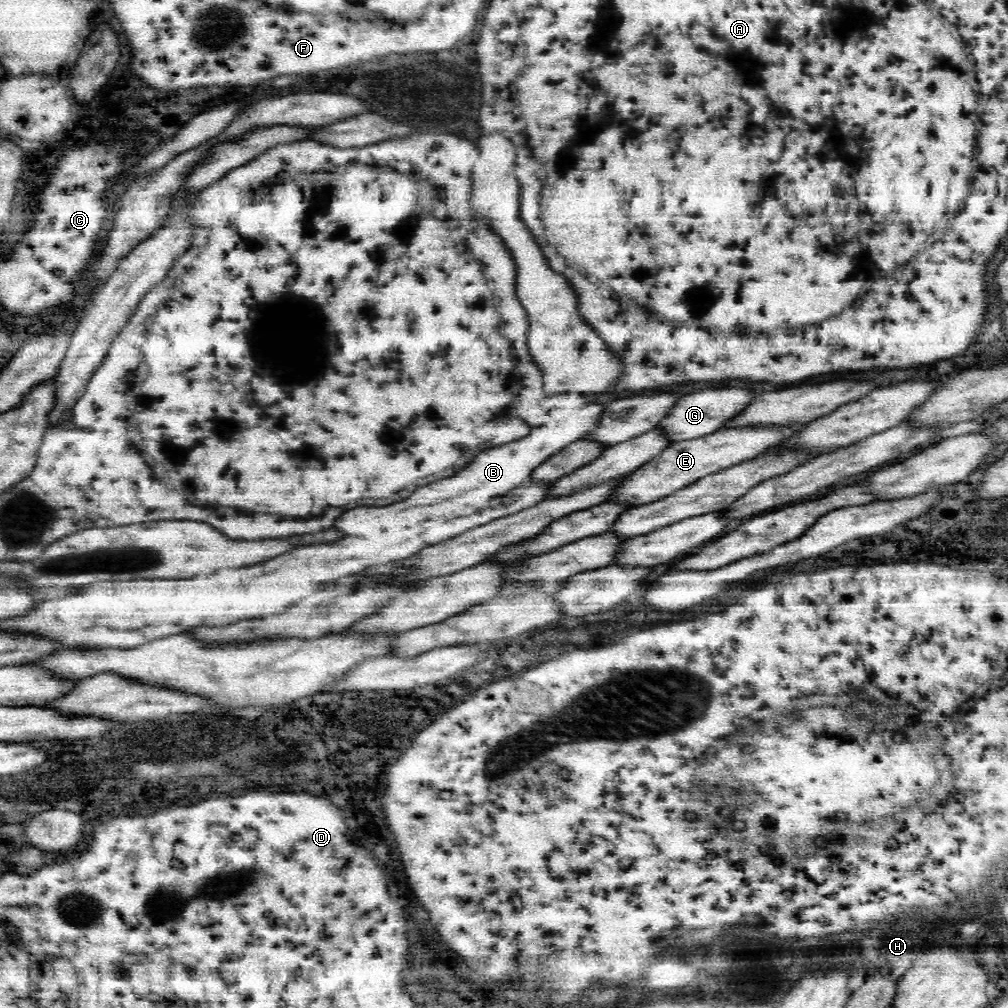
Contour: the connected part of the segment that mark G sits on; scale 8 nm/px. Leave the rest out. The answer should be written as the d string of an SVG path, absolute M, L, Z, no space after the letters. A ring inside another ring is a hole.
M726 386L706 388L700 392L690 393L682 396L656 427L666 433L666 437L670 439L670 444L674 441L689 441L693 438L700 438L722 429L726 422L737 418L738 414L742 414L742 410L752 402L752 398L756 394L756 391L747 387L744 389L743 387Z

